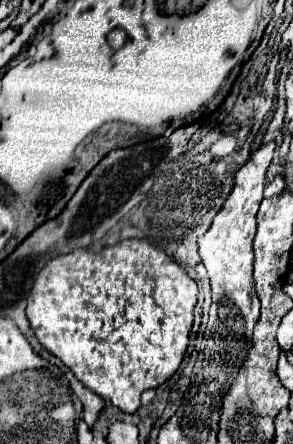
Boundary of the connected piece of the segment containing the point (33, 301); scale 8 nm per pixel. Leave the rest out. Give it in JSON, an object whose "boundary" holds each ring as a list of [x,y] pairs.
{"boundary":[[[125,239],[115,243],[113,247],[105,247],[101,251],[91,251],[91,249],[73,249],[67,255],[57,255],[53,257],[35,277],[33,289],[27,297],[27,319],[35,329],[35,337],[39,339],[39,343],[51,351],[55,357],[59,357],[73,373],[75,377],[93,393],[101,395],[105,401],[113,403],[115,407],[119,407],[123,413],[135,413],[141,405],[141,393],[147,389],[157,389],[159,385],[163,385],[181,365],[183,355],[187,351],[189,345],[189,331],[193,325],[193,309],[197,303],[197,285],[195,281],[161,249],[153,247],[151,243],[143,241],[143,239]]]}

